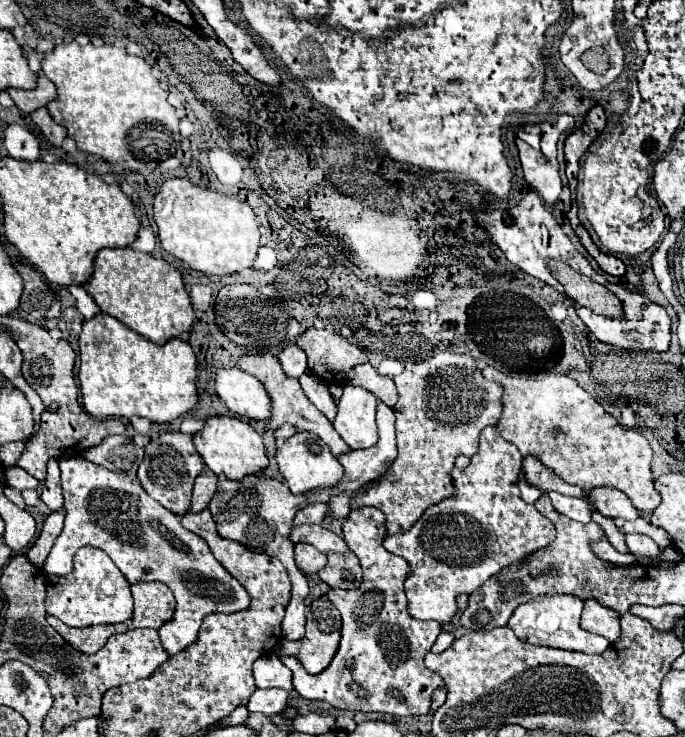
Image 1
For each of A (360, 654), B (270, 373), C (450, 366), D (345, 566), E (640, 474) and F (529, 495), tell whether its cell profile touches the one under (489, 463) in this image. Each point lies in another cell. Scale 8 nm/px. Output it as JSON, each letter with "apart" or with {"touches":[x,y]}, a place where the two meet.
{"A":{"touches":[404,582]},"B":"apart","C":{"touches":[430,504]},"D":"apart","E":{"touches":[508,441]},"F":{"touches":[520,491]}}

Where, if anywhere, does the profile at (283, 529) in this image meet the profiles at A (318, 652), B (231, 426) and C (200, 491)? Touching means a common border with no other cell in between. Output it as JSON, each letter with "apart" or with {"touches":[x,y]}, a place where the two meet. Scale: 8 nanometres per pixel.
{"A":{"touches":[304,628]},"B":{"touches":[239,478]},"C":{"touches":[214,494]}}

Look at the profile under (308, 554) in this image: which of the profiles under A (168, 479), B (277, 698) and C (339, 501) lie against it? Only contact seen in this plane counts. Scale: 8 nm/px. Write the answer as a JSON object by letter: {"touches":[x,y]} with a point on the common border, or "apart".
{"A":"apart","B":"apart","C":"apart"}

